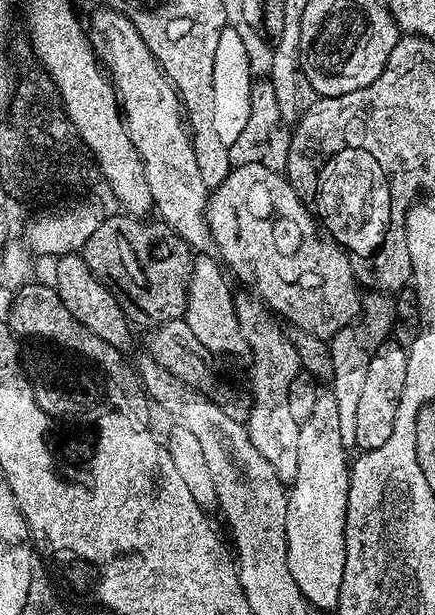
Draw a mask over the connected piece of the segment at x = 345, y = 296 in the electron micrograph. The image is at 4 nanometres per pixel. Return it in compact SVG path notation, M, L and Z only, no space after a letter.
M257 163L233 167L222 185L211 188L204 216L223 266L229 272L232 270L246 286L253 287L248 289L281 320L289 319L293 328L314 333L325 341L343 327L357 322L362 310L362 295L356 292L358 280L348 252L325 238L312 212L281 172Z

